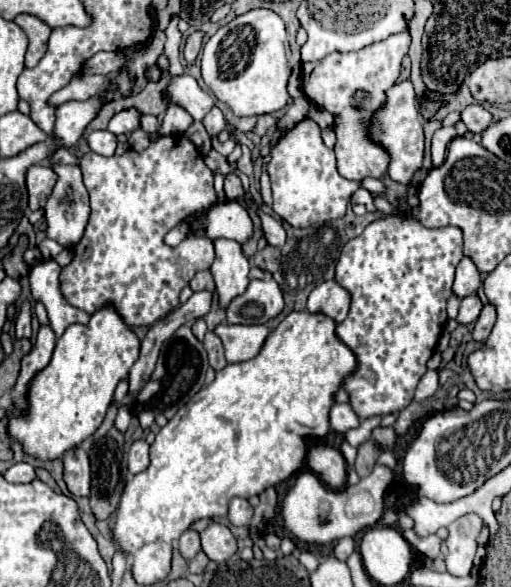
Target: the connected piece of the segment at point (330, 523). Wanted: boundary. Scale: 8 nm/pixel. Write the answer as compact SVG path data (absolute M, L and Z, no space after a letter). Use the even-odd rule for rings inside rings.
M375 465L369 477L361 479L353 487L345 487L343 491L333 491L325 487L325 483L317 477L313 471L301 471L295 479L295 485L289 489L289 493L283 499L281 505L281 515L285 527L294 538L305 543L317 543L317 545L327 545L343 537L353 537L361 529L375 525L381 519L383 513L383 495L387 485L393 481L393 471L381 465ZM321 501L329 503L329 513L323 517L319 505ZM323 519L327 523L323 523Z

